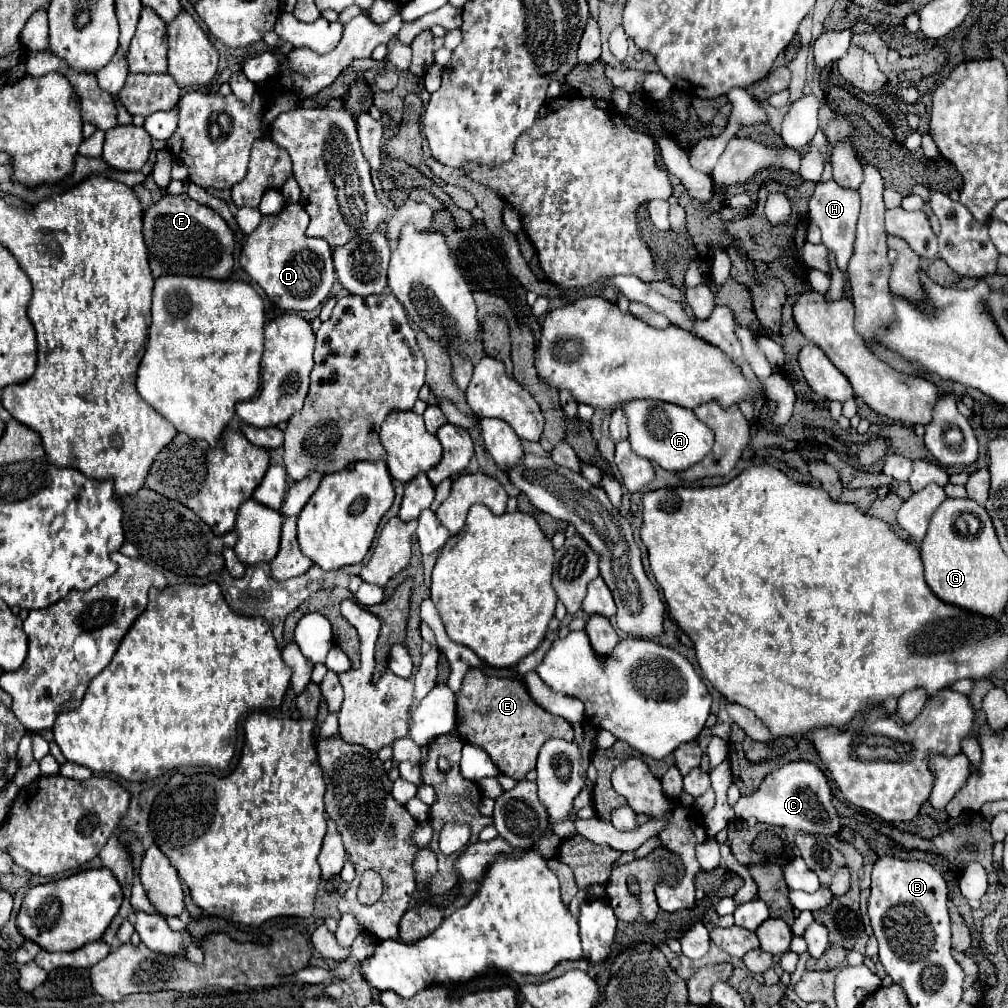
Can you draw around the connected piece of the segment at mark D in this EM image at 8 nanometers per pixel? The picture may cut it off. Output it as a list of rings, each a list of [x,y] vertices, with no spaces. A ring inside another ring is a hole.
[[[287,204],[285,210],[277,218],[261,218],[259,228],[255,228],[255,232],[251,236],[247,236],[247,240],[243,242],[243,250],[241,250],[241,258],[239,258],[241,268],[265,290],[267,298],[281,310],[301,312],[301,310],[313,310],[313,308],[321,306],[327,300],[329,290],[335,280],[335,268],[333,268],[329,244],[321,238],[307,238],[305,236],[307,224],[309,224],[309,216],[305,214],[303,206]]]

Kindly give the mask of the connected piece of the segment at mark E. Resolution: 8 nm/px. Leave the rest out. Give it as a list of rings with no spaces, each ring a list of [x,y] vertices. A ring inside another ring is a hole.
[[[479,668],[471,670],[471,682],[461,688],[459,694],[459,722],[457,732],[463,742],[481,746],[497,768],[515,780],[523,780],[523,776],[535,768],[537,750],[549,738],[565,738],[573,740],[573,726],[543,710],[527,692],[525,684],[511,678],[495,678],[485,676]]]

